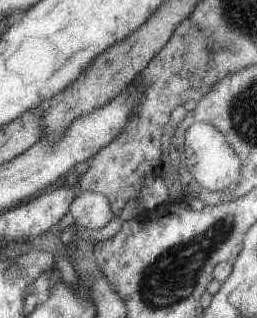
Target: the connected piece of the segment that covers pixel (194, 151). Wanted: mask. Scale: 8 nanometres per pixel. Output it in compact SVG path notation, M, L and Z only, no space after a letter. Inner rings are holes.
M198 121L188 125L183 138L183 154L190 174L208 191L234 190L234 186L238 186L240 160L225 136L210 123Z

